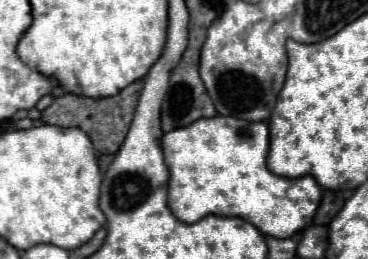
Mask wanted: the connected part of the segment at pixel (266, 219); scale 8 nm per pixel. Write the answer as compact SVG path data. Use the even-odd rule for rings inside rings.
M216 115L210 119L198 119L188 127L178 127L162 137L164 163L168 167L168 207L182 223L196 223L206 215L240 217L252 223L260 233L270 237L292 237L306 229L320 205L322 189L312 177L278 177L266 167L268 155L268 123L254 123L236 117Z

